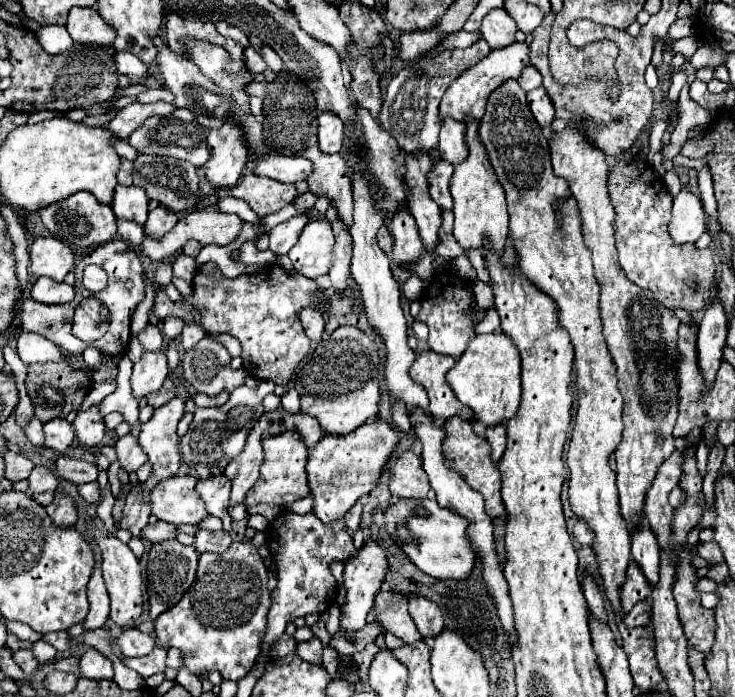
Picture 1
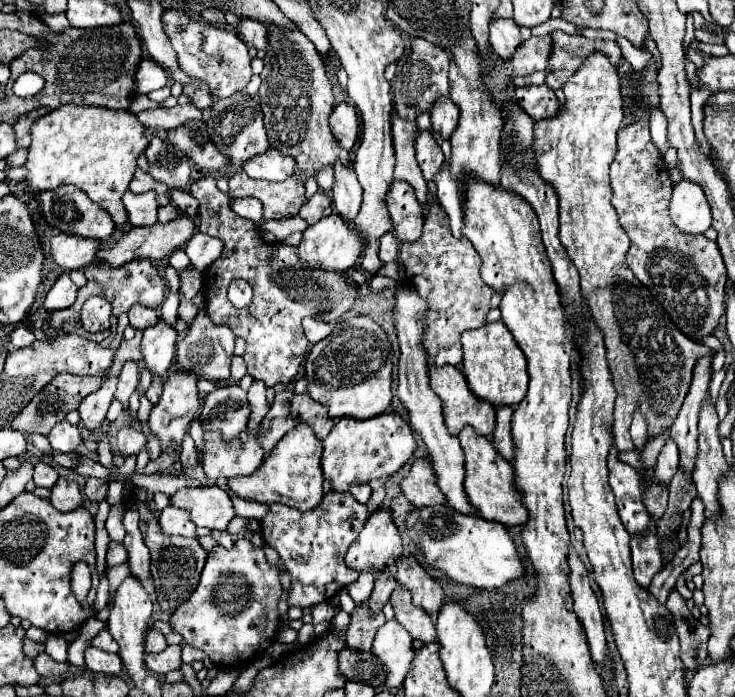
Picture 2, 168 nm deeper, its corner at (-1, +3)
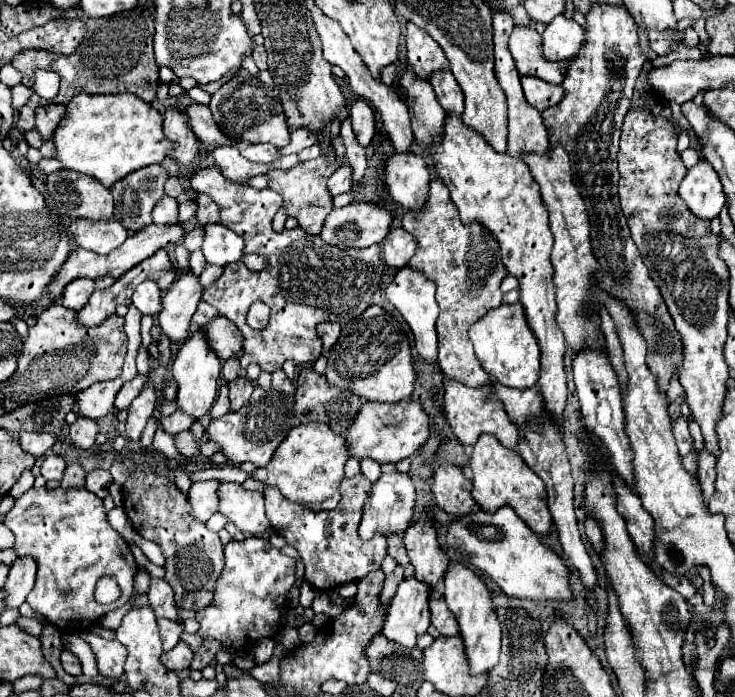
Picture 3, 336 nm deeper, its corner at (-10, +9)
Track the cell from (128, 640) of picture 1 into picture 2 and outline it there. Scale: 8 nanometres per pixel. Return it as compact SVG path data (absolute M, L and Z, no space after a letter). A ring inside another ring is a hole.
M149 629L147 635L145 635L145 651L147 651L147 653L159 653L159 651L163 651L165 647L167 647L165 637L163 637L159 631Z

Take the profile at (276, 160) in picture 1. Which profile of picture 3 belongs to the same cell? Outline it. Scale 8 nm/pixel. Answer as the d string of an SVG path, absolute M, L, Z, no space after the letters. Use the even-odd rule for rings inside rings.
M264 143L264 145L248 145L240 153L248 161L254 161L254 163L274 163L276 157L278 157L276 147L270 145L270 143Z

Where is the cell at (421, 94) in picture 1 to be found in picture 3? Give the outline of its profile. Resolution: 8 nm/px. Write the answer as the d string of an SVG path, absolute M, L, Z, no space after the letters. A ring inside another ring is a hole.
M414 23L406 25L406 49L408 49L408 63L414 67L416 75L430 77L436 69L446 69L448 59L440 45Z

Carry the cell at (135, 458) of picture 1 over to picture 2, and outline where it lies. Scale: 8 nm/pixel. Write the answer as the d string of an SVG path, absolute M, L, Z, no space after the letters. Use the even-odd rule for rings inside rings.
M121 427L117 433L117 447L123 457L139 455L139 451L145 447L145 443L147 443L147 437L131 427Z

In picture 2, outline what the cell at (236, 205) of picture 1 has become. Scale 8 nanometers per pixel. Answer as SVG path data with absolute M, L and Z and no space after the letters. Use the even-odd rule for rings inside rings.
M293 217L293 219L279 219L279 221L263 221L261 227L263 227L263 231L275 233L277 239L285 239L293 231L305 231L307 223L299 217Z

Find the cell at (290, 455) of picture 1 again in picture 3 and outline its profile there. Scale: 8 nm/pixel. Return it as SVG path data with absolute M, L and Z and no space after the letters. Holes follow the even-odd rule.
M308 423L292 429L274 453L270 465L256 469L250 477L268 485L278 487L280 493L294 503L322 503L316 505L316 511L336 509L340 501L340 483L344 479L344 465L350 459L346 453L346 439L334 433L326 423Z

